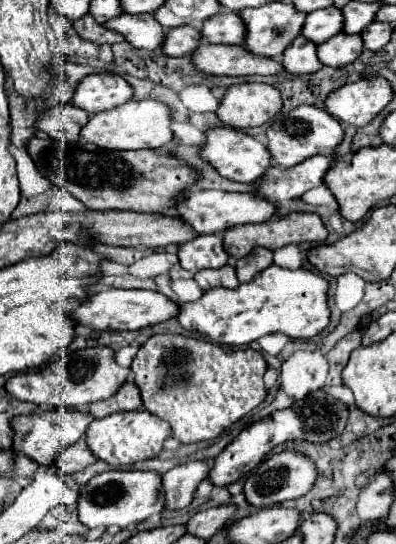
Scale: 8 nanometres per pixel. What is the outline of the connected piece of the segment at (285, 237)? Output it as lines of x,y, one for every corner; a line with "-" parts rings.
291,213
279,221
269,221
269,223
255,223
249,227
233,227
233,231
225,231
225,249
229,251
231,259
241,259
247,253
251,253
255,247
267,247
271,251
291,245
291,243
325,243
327,239
327,229
321,221
319,215
313,213

